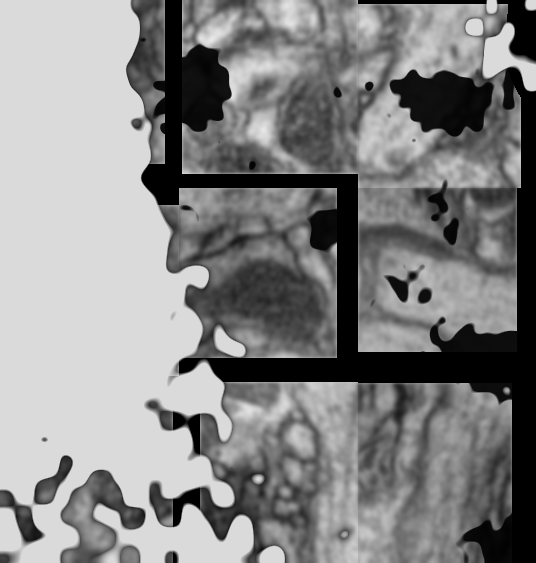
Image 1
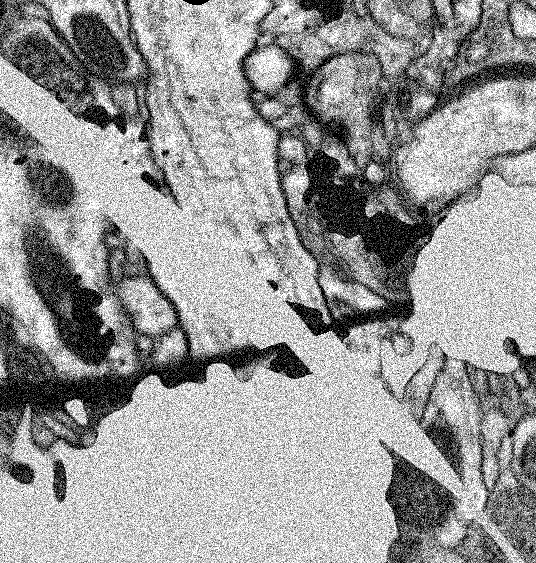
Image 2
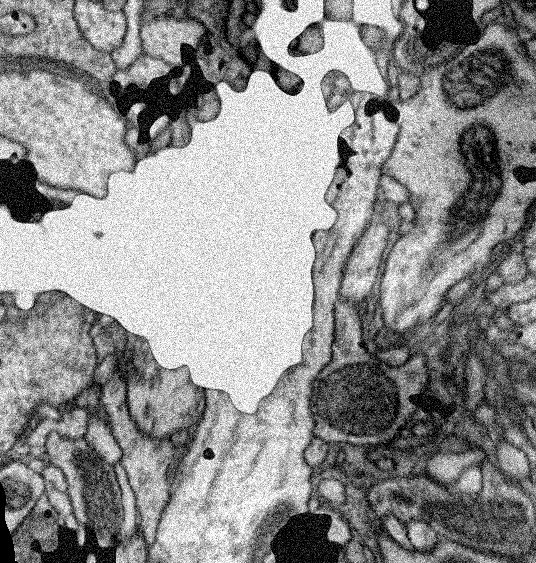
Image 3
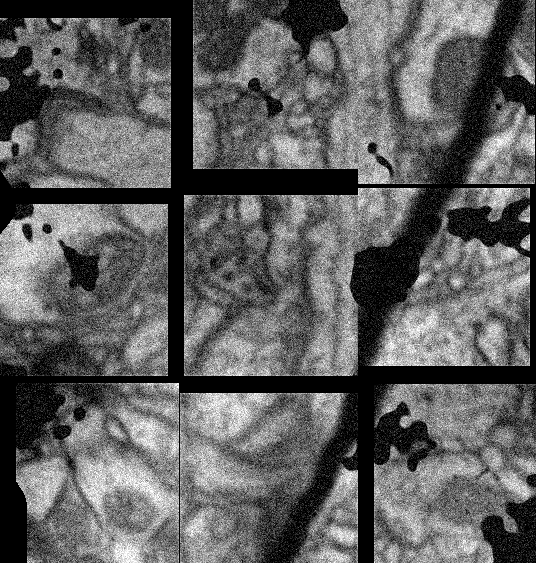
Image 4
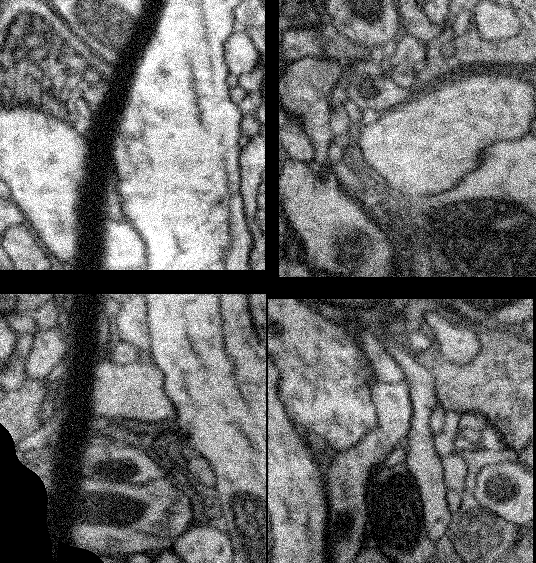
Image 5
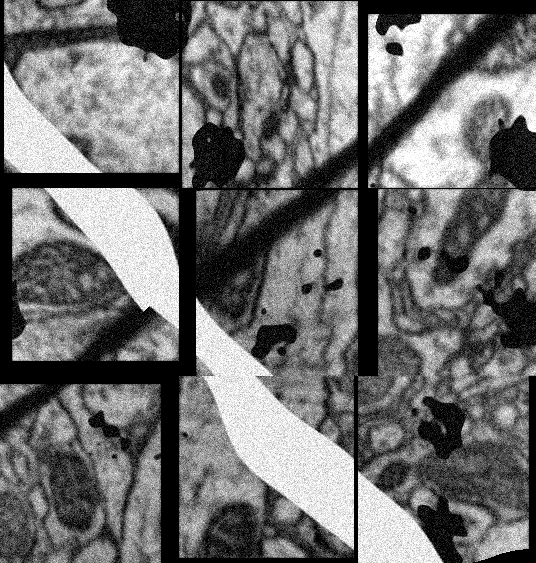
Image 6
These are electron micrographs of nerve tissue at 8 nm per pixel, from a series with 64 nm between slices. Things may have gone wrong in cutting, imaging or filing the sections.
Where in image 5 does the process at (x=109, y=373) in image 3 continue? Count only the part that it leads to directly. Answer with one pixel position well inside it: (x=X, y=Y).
(x=335, y=239)

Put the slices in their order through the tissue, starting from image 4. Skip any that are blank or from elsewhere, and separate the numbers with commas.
4, 1, 5, 2, 6, 3

